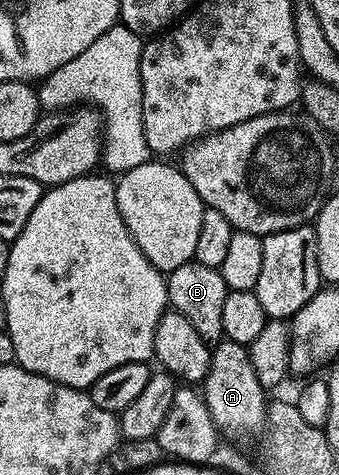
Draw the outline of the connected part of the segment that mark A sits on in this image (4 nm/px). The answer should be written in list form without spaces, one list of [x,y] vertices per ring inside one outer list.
[[[223,339],[211,351],[209,373],[202,383],[205,405],[208,406],[213,422],[221,435],[230,438],[246,438],[265,427],[266,390],[257,381],[252,367],[249,349],[240,343]]]

